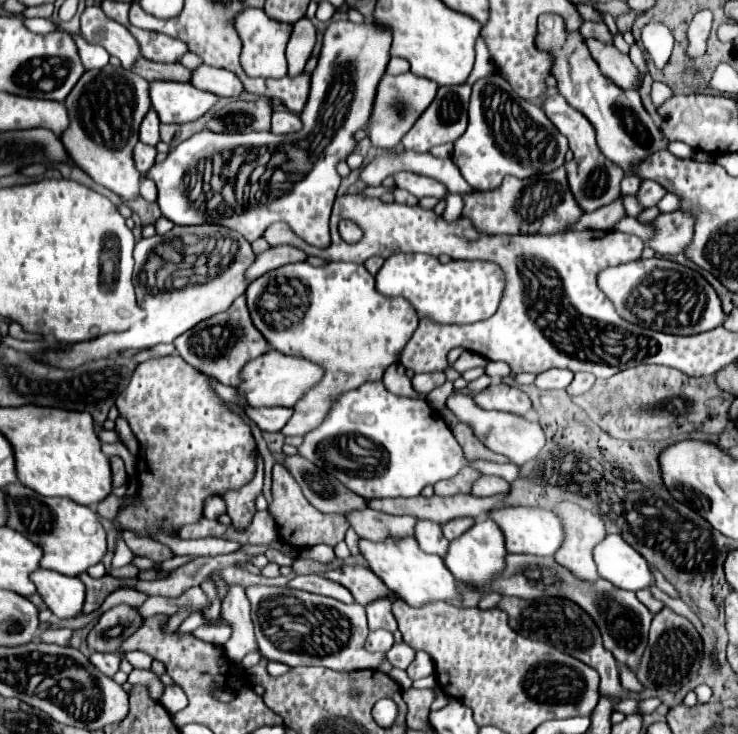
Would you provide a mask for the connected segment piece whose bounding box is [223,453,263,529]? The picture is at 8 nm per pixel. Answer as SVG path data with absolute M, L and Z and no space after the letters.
M257 453L257 471L251 483L247 483L243 489L233 489L223 495L223 501L227 503L227 514L232 524L237 529L245 529L255 514L255 500L263 487L263 459Z

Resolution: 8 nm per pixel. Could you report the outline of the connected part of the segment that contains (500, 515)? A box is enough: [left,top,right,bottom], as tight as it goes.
[491,507,563,557]

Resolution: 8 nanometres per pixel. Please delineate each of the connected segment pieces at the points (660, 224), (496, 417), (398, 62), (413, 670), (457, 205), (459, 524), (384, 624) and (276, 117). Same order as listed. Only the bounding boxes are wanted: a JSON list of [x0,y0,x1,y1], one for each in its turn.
[[645,211,693,255],[447,395,545,465],[387,57,409,75],[407,651,435,679],[443,193,463,223],[443,517,475,541],[365,595,397,631],[271,109,301,135]]

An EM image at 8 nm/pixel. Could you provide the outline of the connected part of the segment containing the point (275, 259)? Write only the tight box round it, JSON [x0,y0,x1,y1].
[245,245,305,281]

